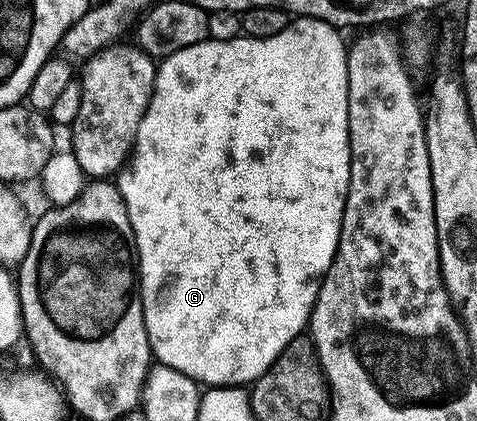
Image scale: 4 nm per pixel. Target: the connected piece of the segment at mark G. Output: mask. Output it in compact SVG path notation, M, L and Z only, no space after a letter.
M305 17L295 18L276 37L264 37L263 39L251 39L249 37L237 37L232 39L205 39L202 43L188 45L188 49L173 51L165 56L157 64L154 73L154 92L146 106L144 117L140 121L140 129L134 138L134 149L126 164L116 179L116 186L122 194L124 205L128 209L128 221L132 221L134 230L134 246L136 248L136 262L140 276L140 287L162 287L162 289L140 289L142 292L142 312L144 313L144 325L150 338L150 349L153 358L163 367L171 367L188 378L193 379L199 385L212 387L232 387L235 385L250 385L258 379L280 357L282 350L289 343L293 343L296 336L307 330L310 322L310 314L314 308L314 302L318 296L318 284L326 270L332 265L334 254L338 248L338 238L342 228L342 214L346 204L346 194L350 184L350 130L348 129L348 73L346 72L347 44L342 44L343 32L339 28L326 24L324 20Z

